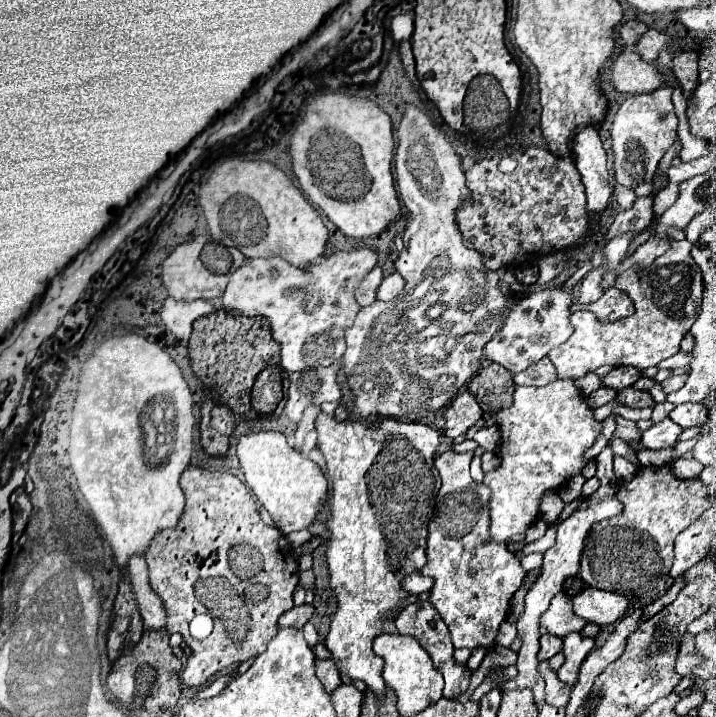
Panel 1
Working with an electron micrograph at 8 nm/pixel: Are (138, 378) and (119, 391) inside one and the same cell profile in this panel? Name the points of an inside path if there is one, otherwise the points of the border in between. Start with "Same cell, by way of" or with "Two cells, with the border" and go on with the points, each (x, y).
Same cell, by way of (127, 387)

